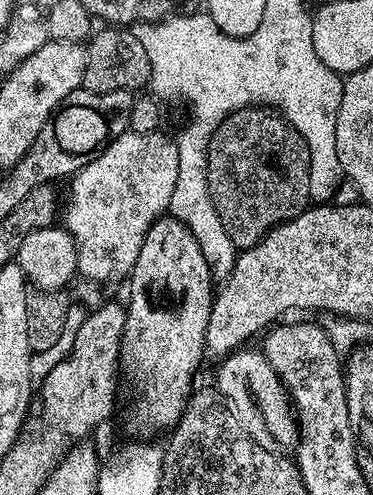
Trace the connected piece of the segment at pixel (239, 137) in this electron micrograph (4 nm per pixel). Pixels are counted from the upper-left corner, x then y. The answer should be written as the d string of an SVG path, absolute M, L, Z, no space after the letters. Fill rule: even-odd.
M249 107L239 109L232 113L222 124L212 132L212 138L208 144L208 186L210 187L210 199L214 203L214 211L218 211L218 219L222 219L222 227L226 227L226 235L236 245L237 250L243 251L254 247L263 239L275 225L294 219L310 205L310 151L306 147L306 139L289 121L284 120L281 114L267 107Z

